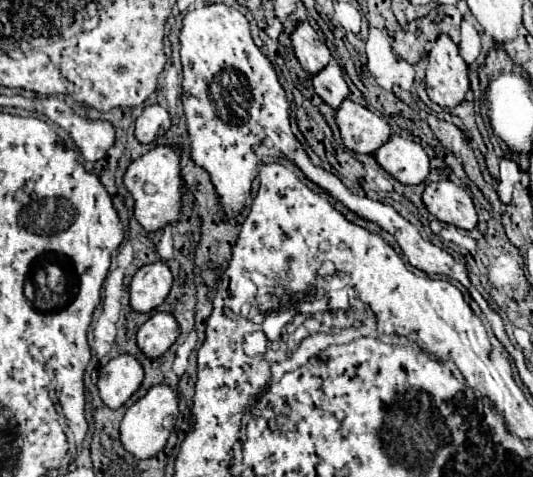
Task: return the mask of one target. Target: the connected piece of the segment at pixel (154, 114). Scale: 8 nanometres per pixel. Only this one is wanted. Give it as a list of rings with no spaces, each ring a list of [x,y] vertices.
[[[155,104],[155,106],[147,106],[143,110],[143,114],[137,118],[135,124],[135,138],[141,144],[151,144],[153,140],[157,140],[157,136],[165,134],[171,128],[171,116],[169,112]]]

